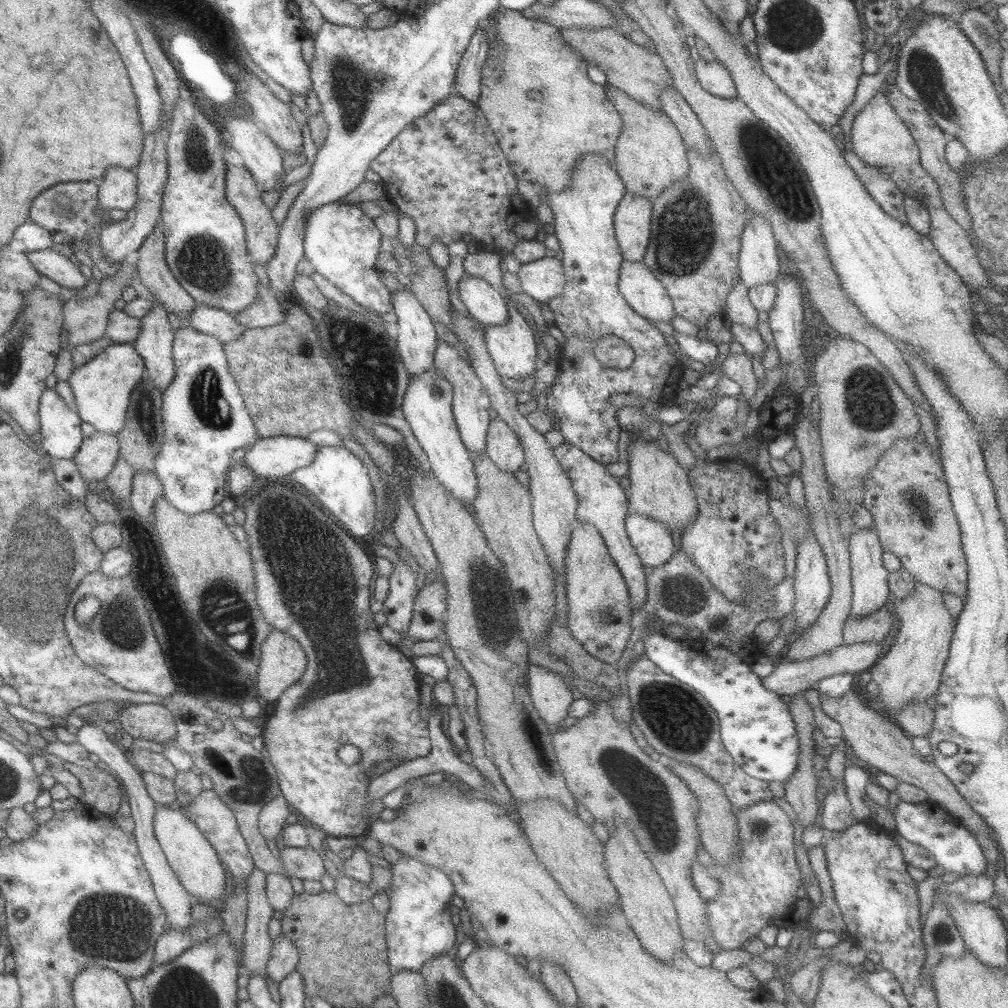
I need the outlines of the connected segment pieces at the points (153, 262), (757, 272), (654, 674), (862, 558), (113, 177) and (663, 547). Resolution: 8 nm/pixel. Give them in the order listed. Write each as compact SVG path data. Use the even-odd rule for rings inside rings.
M159 224L145 236L142 246L137 250L137 273L142 285L156 300L162 303L168 312L177 314L183 322L198 303L172 275L165 259L165 242L163 227Z
M755 214L742 231L739 252L739 278L748 290L775 283L780 274L778 247L768 220Z
M646 654L638 657L625 674L634 722L656 752L676 762L696 766L696 770L718 781L736 810L760 801L774 800L768 782L746 774L727 752L721 741L717 712L702 694L664 673Z
M875 527L854 530L848 539L851 558L851 585L853 586L850 615L852 618L864 618L867 614L872 614L884 607L888 596L891 595L887 581L889 570L883 565L884 550Z
M112 166L106 170L98 184L99 208L104 210L123 210L128 212L136 204L138 180L135 170Z
M638 512L628 514L625 520L631 545L646 568L666 564L678 545L663 522Z

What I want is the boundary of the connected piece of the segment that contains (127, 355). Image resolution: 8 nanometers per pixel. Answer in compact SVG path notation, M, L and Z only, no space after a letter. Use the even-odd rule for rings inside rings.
M113 343L90 362L74 367L67 382L83 422L92 425L97 433L117 436L126 425L130 397L144 369L144 359L130 343Z

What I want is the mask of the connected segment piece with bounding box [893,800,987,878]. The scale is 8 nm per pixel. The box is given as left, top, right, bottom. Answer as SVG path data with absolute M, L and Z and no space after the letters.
M926 800L919 803L901 801L895 808L893 816L896 821L896 832L908 842L928 850L937 860L937 865L942 866L946 872L954 872L958 874L958 878L986 872L987 858L974 833L962 824L962 820L952 816L936 801Z

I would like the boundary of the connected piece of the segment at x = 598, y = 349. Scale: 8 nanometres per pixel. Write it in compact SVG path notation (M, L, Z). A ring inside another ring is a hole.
M612 334L597 338L594 352L602 370L607 371L626 370L635 359L635 352L628 342Z

